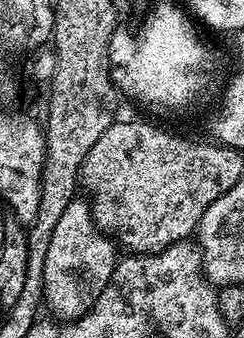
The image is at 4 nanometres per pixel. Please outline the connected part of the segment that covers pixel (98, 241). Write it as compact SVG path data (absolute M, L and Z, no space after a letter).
M73 198L61 214L44 265L44 303L62 321L80 319L94 308L94 302L109 285L120 258L115 240L95 223L91 204L81 203L80 199Z

